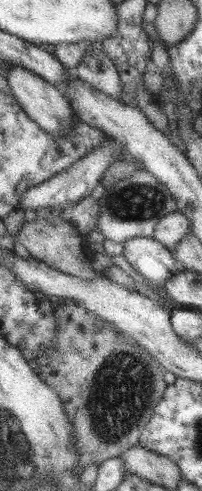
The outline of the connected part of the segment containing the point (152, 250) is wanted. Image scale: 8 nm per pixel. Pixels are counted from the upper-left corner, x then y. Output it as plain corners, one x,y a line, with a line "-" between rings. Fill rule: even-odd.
153,237
130,238
124,242
123,255
127,262
156,289
164,286
172,274
182,268
174,256
174,251
166,249

